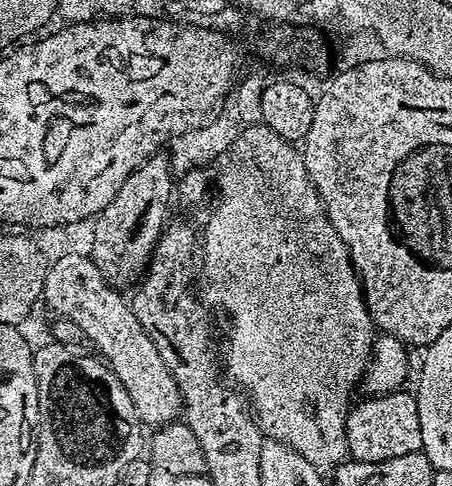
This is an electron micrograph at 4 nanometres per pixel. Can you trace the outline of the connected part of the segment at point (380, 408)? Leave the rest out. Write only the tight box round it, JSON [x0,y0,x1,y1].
[346,389,422,462]

